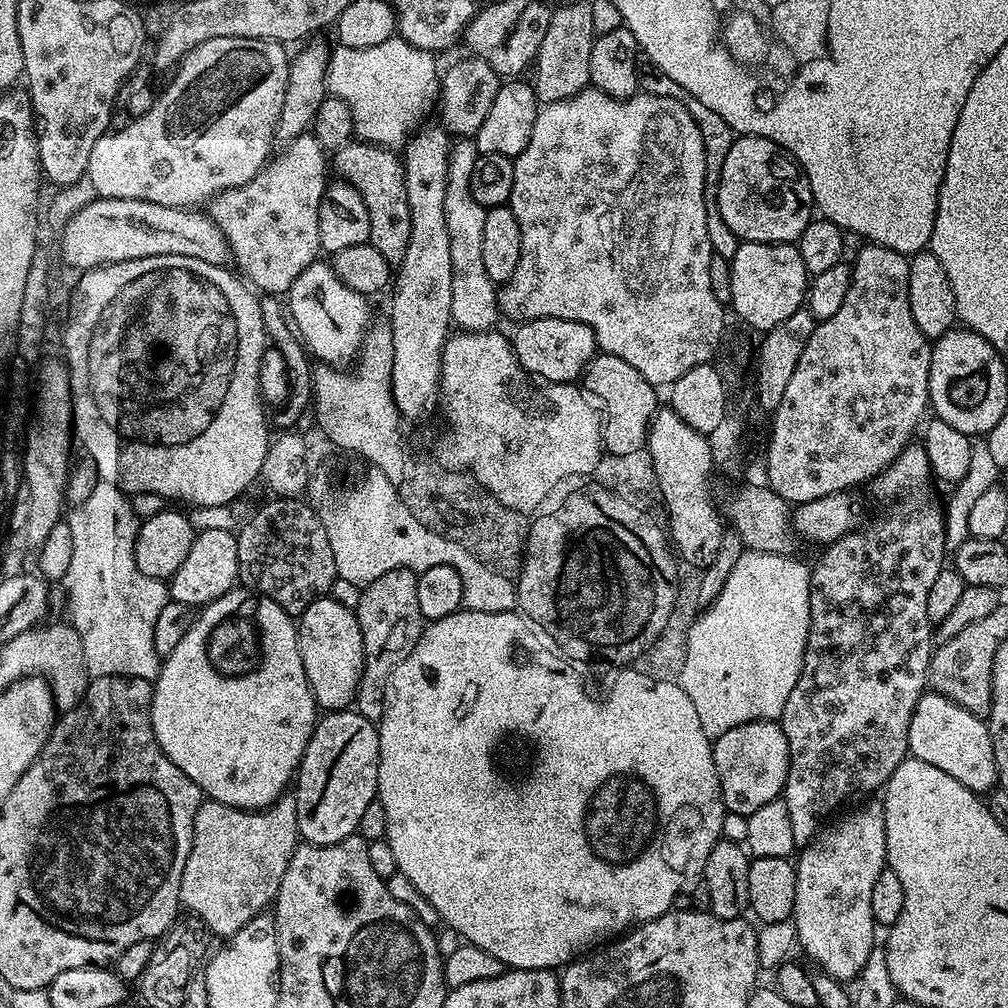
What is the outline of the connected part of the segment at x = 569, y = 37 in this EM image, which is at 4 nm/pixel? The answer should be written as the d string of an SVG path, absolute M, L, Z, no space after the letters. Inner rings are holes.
M587 3L564 4L561 8L552 8L550 27L546 29L546 38L542 38L542 46L534 61L536 77L531 77L530 80L532 87L536 89L537 101L541 105L568 100L589 87L590 50L594 50L596 37Z

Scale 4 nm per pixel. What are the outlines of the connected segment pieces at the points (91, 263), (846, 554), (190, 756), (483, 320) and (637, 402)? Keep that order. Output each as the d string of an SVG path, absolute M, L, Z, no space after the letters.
M102 196L72 213L67 217L66 224L68 233L64 236L64 252L69 262L79 270L166 254L198 258L219 268L228 268L233 263L226 234L222 234L222 230L204 210L158 206L149 200Z
M909 442L879 474L870 482L870 489L876 495L876 500L881 504L880 516L884 520L872 520L865 528L857 527L846 535L833 541L823 549L824 552L813 563L808 577L810 588L810 622L808 637L806 638L806 650L804 661L798 682L794 690L790 690L790 698L786 698L784 709L779 718L779 725L786 734L788 743L788 777L784 783L782 799L788 817L790 818L790 834L793 845L803 846L820 831L822 825L833 815L832 811L843 800L851 798L855 792L872 792L883 789L888 783L890 774L909 755L908 731L910 730L910 718L918 706L920 697L926 691L926 677L928 675L928 663L932 661L934 651L934 632L930 627L930 621L926 614L926 597L930 594L930 586L934 586L934 578L938 578L941 568L945 567L946 551L944 549L944 511L941 501L936 501L932 493L934 477L930 461L926 456L923 443Z
M237 586L222 598L218 598L212 604L205 604L203 608L199 609L190 630L186 632L182 642L163 661L160 674L154 681L152 725L166 758L170 758L174 762L174 766L178 766L178 770L182 770L182 774L186 774L186 778L193 780L207 799L217 800L226 806L259 810L269 808L271 804L275 804L281 796L285 795L300 767L306 746L316 728L317 719L316 699L310 690L306 670L302 666L297 621L289 616L278 602L245 586Z
M464 138L453 143L448 157L448 181L446 182L446 202L444 217L446 230L450 236L450 310L452 323L466 332L486 332L493 327L498 317L498 288L488 279L486 266L482 266L482 229L486 226L486 210L474 202L470 194L470 174L478 155L475 143Z
M600 352L585 366L582 387L589 397L602 405L603 451L607 454L634 454L634 450L645 450L648 427L658 411L657 385L646 382L646 378L642 378L642 374L638 374L638 370L624 359L614 358L614 354L609 352Z

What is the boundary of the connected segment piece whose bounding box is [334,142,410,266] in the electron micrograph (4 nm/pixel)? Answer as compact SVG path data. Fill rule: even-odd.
M350 142L334 154L334 168L344 175L341 177L347 183L356 188L362 196L362 202L366 202L366 210L370 214L370 242L374 250L378 250L378 254L386 258L388 265L399 266L402 258L406 258L406 246L410 246L410 202L406 196L403 159L391 148L382 148L378 144Z

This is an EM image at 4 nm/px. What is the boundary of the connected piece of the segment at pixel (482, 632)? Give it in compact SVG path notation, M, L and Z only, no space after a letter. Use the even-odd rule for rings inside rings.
M461 610L441 620L433 620L425 627L424 632L414 646L414 650L410 650L410 654L400 663L398 670L394 670L394 678L392 679L388 698L388 709L384 717L378 721L380 757L378 758L378 786L376 791L380 805L386 810L386 830L388 831L386 839L390 850L394 850L394 862L398 871L406 874L406 878L410 878L410 882L414 882L414 886L418 886L418 891L430 901L430 906L434 906L434 910L438 910L441 921L445 925L449 924L460 935L459 939L461 941L486 950L486 954L494 954L494 958L498 958L509 969L563 969L571 964L573 960L591 953L597 946L611 941L617 934L623 934L635 928L637 924L645 924L654 918L665 916L667 912L673 911L675 904L672 903L675 902L676 895L695 876L697 879L703 873L706 858L710 858L710 850L716 845L716 841L721 839L720 831L722 830L726 809L724 799L720 796L720 783L718 782L718 774L712 757L713 741L706 734L706 730L702 730L702 722L698 722L698 710L694 710L694 702L690 702L690 698L679 683L677 681L654 681L641 672L636 672L632 666L624 666L617 671L620 673L617 674L616 681L609 686L604 700L595 700L584 689L579 674L571 667L575 668L559 651L553 650L541 639L537 629L519 611L480 613Z

